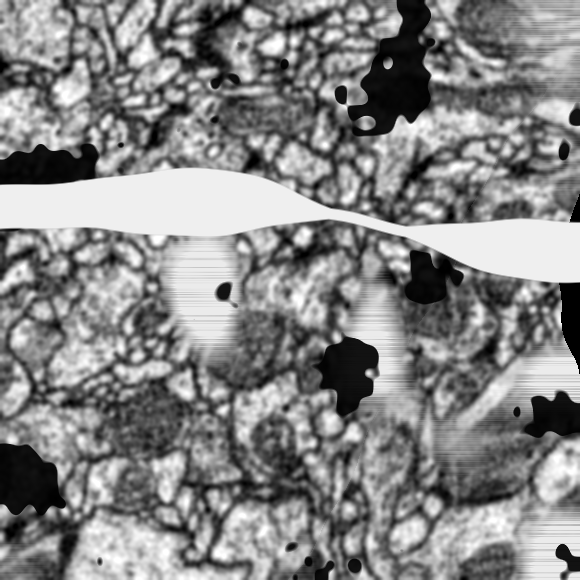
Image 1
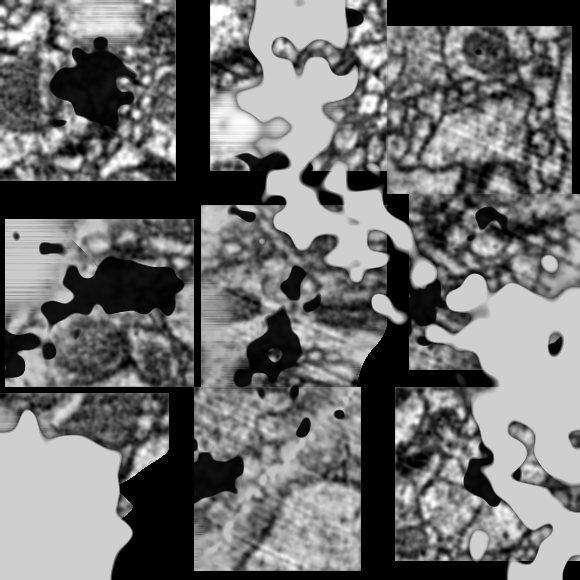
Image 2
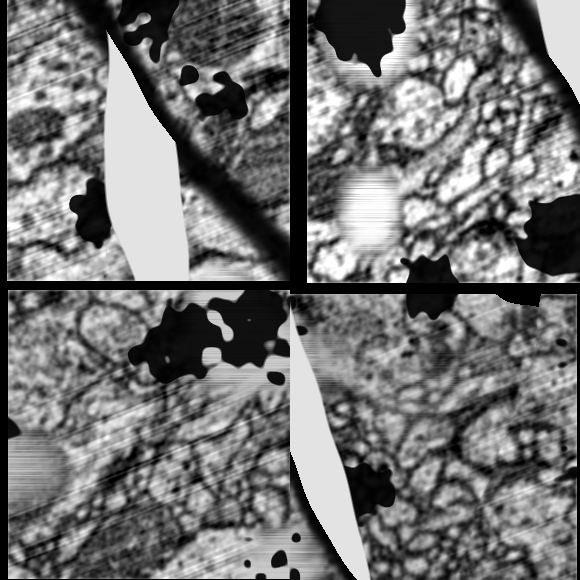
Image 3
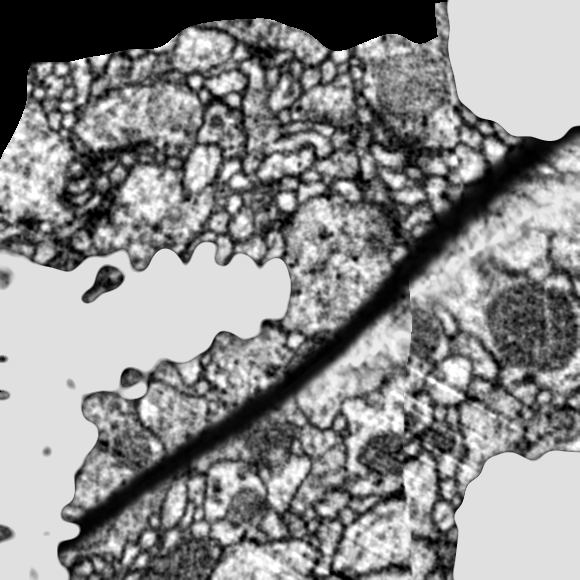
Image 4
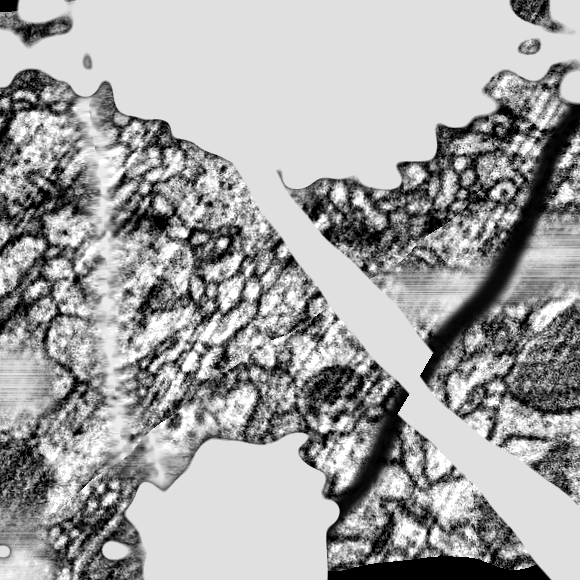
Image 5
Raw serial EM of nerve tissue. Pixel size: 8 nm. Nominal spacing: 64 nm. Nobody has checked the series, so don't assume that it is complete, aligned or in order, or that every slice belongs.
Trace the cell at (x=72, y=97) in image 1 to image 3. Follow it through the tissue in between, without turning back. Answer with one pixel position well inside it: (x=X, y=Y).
(x=456, y=80)

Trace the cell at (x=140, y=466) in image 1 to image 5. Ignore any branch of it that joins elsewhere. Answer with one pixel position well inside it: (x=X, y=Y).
(x=189, y=432)

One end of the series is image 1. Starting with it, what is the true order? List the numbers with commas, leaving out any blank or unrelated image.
1, 2, 4, 5, 3

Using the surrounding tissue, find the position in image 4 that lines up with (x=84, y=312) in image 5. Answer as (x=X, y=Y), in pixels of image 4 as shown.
(x=178, y=381)

